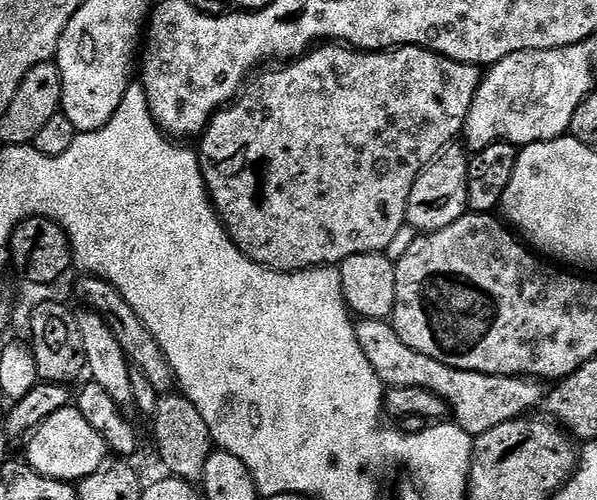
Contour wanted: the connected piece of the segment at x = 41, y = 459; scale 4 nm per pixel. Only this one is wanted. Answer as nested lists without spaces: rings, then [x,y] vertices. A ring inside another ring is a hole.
[[[69,405],[58,409],[42,425],[27,436],[28,466],[35,469],[39,475],[45,475],[51,479],[62,479],[65,481],[79,481],[90,477],[109,458],[110,452],[106,441],[86,425],[86,417],[77,411],[75,406]]]

